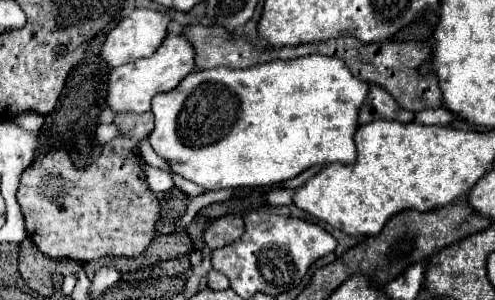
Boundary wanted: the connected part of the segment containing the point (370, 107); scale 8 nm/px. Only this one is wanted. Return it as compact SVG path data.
M369 85L369 95L359 109L359 125L377 119L393 119L393 121L409 123L413 121L413 113L401 109L397 101L393 101L393 97L379 85Z

